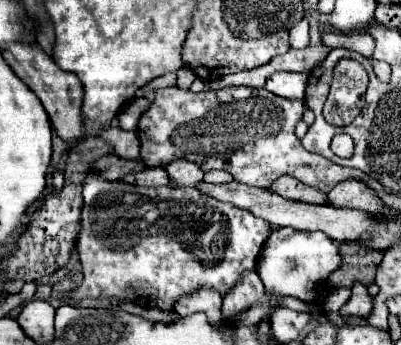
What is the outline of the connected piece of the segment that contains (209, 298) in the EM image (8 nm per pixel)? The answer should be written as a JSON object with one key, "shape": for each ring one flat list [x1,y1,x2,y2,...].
{"shape":[[198,290,188,298,180,298,180,302,176,302,174,306,174,312,182,318,202,312,208,316,208,322,212,322,214,328,222,328,224,322,220,320,222,318,220,308,222,308,222,296,216,290]]}

